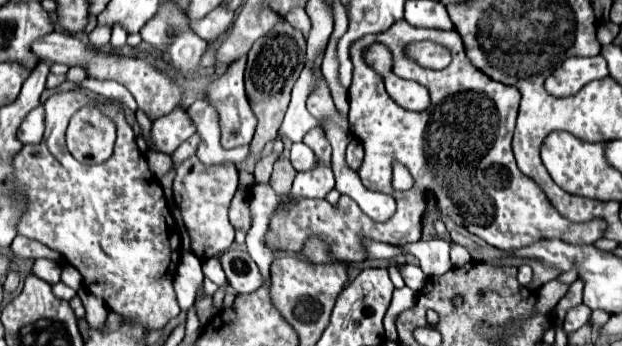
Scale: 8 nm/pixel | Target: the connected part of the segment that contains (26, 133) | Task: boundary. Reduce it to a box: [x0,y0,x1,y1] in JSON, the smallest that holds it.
[17,107,45,145]

